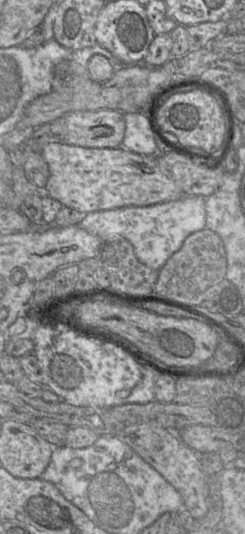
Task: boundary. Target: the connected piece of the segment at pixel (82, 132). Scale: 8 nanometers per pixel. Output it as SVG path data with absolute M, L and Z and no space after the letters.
M117 110L74 111L51 122L61 143L86 148L116 148L125 133L124 114Z

